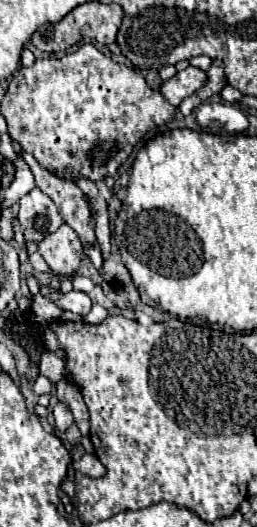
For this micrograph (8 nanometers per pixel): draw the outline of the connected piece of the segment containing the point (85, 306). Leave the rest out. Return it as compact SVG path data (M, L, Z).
M44 285L44 287L40 287L40 295L46 297L48 301L56 303L60 309L72 311L72 313L78 313L78 315L86 315L92 307L90 297L86 293L80 293L80 291L74 291L74 289L70 293L60 293L58 289Z

